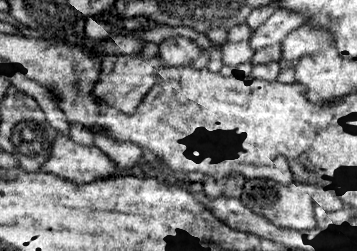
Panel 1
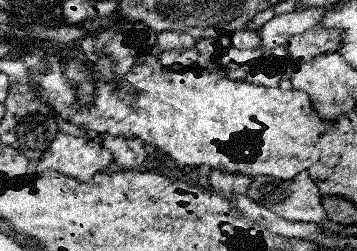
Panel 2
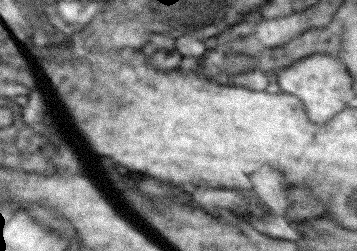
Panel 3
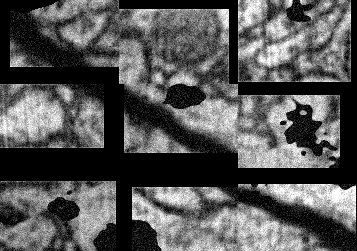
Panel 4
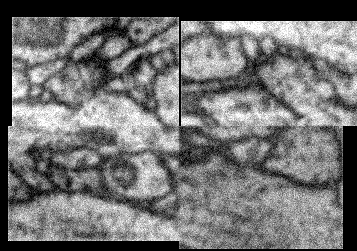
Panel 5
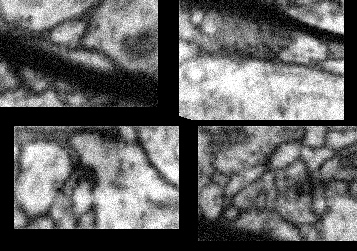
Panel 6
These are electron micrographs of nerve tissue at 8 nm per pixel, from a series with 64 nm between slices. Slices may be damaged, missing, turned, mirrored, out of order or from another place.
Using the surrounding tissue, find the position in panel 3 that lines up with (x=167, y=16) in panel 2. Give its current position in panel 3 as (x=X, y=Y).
(x=154, y=20)

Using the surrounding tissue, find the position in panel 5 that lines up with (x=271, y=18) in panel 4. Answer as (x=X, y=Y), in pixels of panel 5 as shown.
(x=120, y=26)

